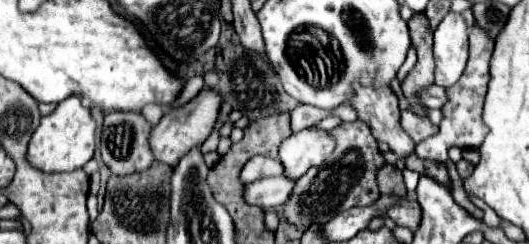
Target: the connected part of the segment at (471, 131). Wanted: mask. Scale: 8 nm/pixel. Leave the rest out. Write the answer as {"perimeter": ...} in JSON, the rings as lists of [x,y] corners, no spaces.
{"perimeter":[[[477,27],[471,29],[469,61],[467,61],[465,73],[461,75],[461,81],[457,81],[457,85],[451,85],[449,89],[445,89],[449,101],[441,107],[443,119],[441,119],[441,125],[439,125],[439,133],[415,145],[415,153],[421,159],[445,163],[447,151],[451,147],[479,149],[479,145],[481,145],[481,141],[485,139],[485,133],[487,133],[487,125],[483,123],[481,113],[483,113],[483,101],[485,101],[485,93],[487,93],[487,83],[489,83],[489,61],[491,61],[493,45],[495,45],[495,41],[489,37],[489,33],[485,33],[483,29],[477,29]]]}

